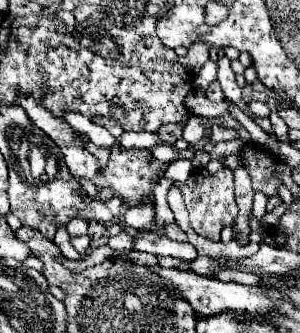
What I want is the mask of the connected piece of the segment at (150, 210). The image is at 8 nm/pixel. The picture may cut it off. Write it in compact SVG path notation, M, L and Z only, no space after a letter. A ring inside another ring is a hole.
M140 205L126 209L124 213L124 223L134 227L134 229L150 229L154 221L154 207L152 205Z

